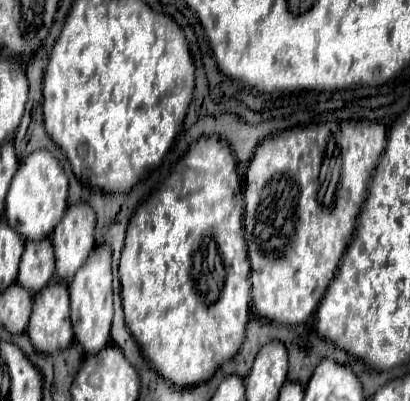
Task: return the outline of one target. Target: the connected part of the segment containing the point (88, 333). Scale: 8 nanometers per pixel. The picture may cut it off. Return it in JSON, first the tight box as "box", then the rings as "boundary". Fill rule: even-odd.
{"box":[70,245,112,353],"boundary":[[[98,245],[92,251],[92,257],[76,271],[70,291],[70,305],[72,305],[72,325],[76,333],[76,341],[82,345],[86,353],[100,351],[110,339],[110,325],[112,325],[112,249],[108,245]]]}

